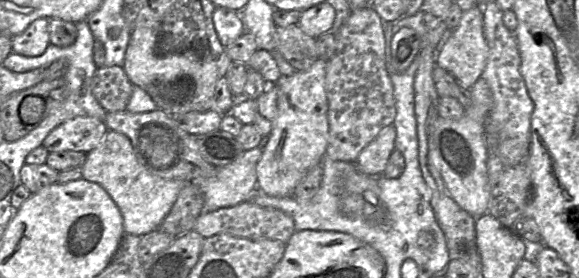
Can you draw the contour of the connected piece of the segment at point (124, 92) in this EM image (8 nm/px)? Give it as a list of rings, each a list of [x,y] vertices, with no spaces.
[[[121,66],[97,68],[92,79],[92,93],[107,112],[127,110],[133,84]]]

